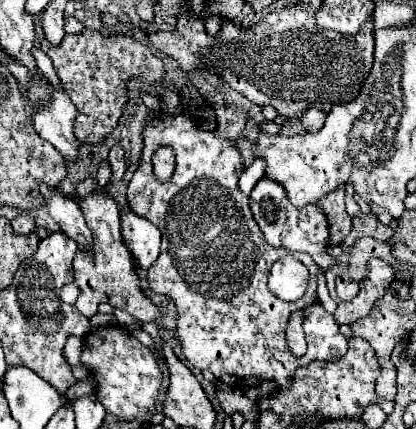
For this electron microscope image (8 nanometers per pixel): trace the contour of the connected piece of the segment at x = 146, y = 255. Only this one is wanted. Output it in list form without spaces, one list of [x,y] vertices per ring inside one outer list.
[[[129,204],[121,206],[121,210],[123,210],[121,212],[123,238],[127,240],[127,246],[133,252],[139,266],[147,270],[159,256],[161,232],[147,218],[135,214]]]

